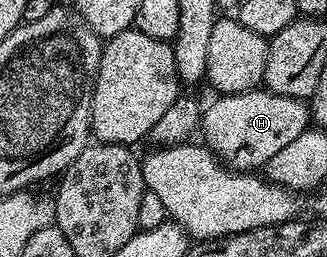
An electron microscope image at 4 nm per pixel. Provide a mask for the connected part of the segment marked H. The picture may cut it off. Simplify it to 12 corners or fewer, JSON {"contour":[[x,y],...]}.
{"contour":[[220,94],[203,141],[232,169],[267,167],[309,126],[305,99]]}

